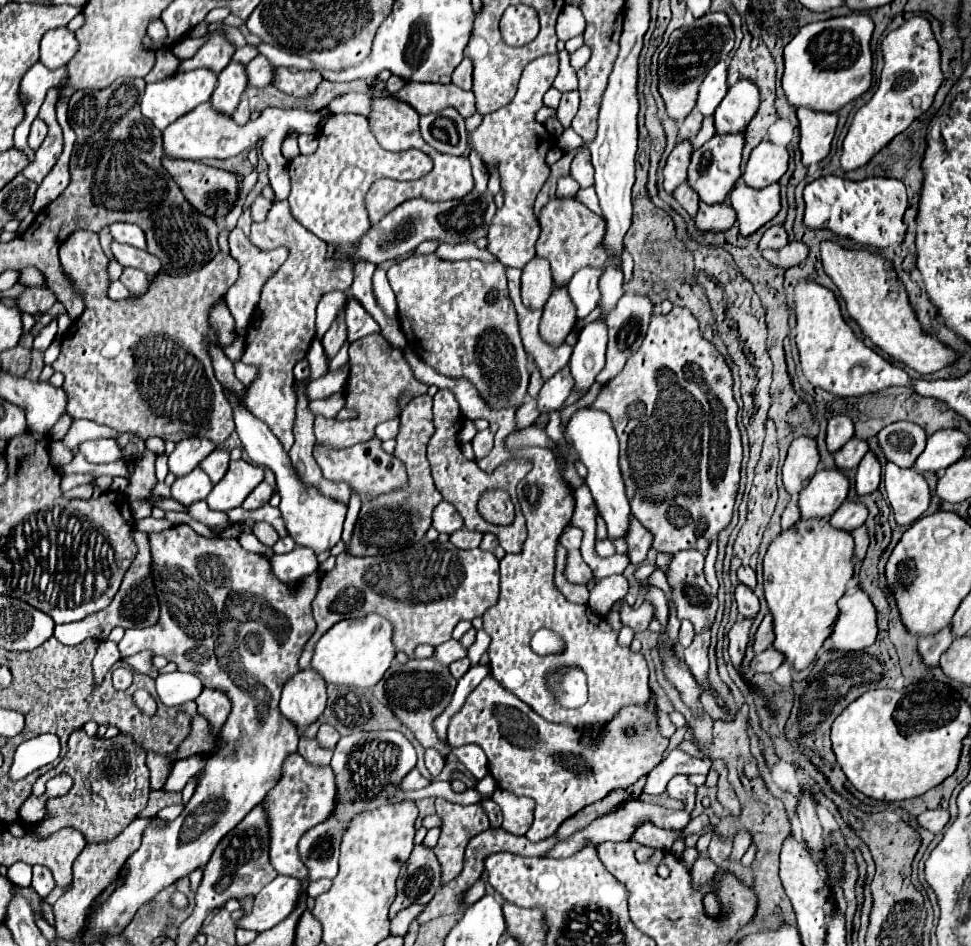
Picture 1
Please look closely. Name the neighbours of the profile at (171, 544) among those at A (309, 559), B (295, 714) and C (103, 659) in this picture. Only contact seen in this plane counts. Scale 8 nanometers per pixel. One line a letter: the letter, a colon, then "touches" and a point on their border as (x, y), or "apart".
A: touches (274, 574)
B: touches (279, 705)
C: touches (119, 651)

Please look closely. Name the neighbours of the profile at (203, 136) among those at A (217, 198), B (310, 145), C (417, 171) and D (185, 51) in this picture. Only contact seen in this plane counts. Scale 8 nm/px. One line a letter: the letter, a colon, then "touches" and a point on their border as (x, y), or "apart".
A: touches (182, 158)
B: touches (307, 133)
C: touches (289, 180)
D: apart

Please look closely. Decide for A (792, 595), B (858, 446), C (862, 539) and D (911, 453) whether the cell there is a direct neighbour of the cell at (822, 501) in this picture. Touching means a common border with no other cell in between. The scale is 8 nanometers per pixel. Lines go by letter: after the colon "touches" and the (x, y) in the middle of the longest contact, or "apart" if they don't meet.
A: touches (815, 517)
B: touches (839, 468)
C: apart
D: apart

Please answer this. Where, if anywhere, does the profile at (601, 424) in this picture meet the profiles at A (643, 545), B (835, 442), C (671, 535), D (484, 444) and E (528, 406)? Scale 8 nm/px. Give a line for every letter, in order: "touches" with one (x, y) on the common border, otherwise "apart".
A: touches (628, 528)
B: apart
C: touches (618, 455)
D: apart
E: apart

